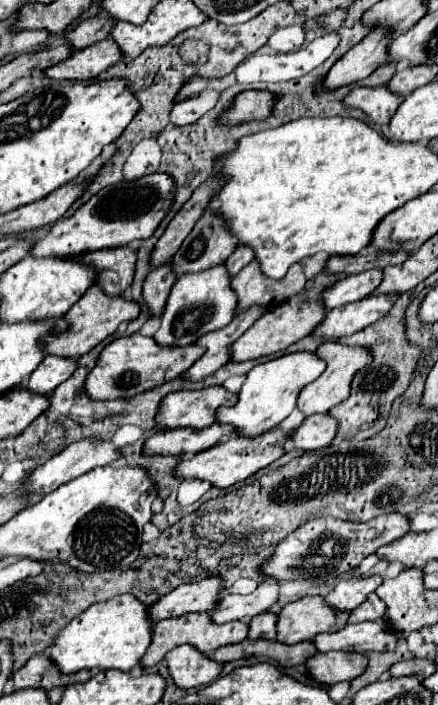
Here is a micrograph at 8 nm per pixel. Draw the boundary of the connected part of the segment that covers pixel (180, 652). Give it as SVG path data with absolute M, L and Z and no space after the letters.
M182 644L168 652L166 664L170 668L174 682L180 688L196 688L210 684L214 678L218 678L224 666L190 644Z

